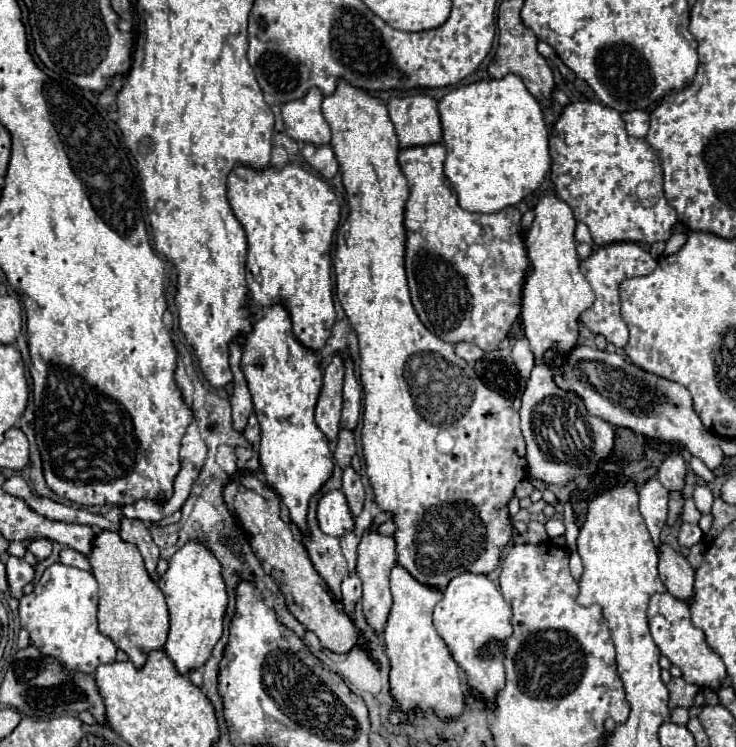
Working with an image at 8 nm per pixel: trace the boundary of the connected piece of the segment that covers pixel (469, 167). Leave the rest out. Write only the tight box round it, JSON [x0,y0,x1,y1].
[438,74,550,212]

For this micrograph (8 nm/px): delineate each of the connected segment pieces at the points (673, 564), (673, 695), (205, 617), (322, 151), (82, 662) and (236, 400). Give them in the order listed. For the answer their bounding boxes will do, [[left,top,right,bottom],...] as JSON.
[[660,544,694,600],[668,678,698,710],[158,542,228,674],[300,144,338,178],[20,562,116,674],[230,344,252,432]]

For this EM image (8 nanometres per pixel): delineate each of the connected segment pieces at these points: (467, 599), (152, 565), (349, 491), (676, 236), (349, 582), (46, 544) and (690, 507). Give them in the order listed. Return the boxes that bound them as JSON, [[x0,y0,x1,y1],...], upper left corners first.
[[434,572,512,712],[120,518,160,580],[342,468,364,516],[663,233,687,256],[342,574,362,616],[26,538,52,562],[682,498,702,524]]

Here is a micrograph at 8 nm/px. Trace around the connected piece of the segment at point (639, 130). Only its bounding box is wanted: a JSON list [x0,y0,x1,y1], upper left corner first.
[622,110,650,138]

